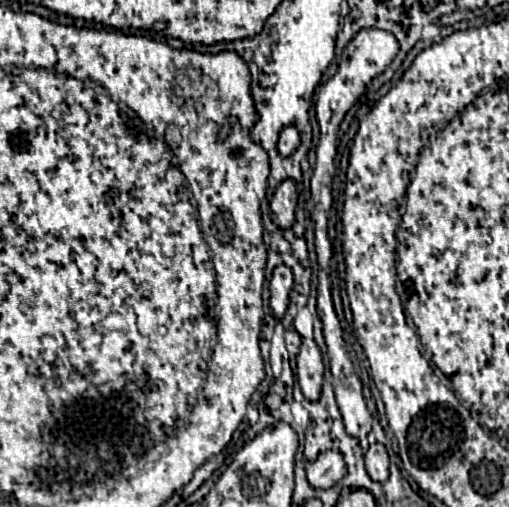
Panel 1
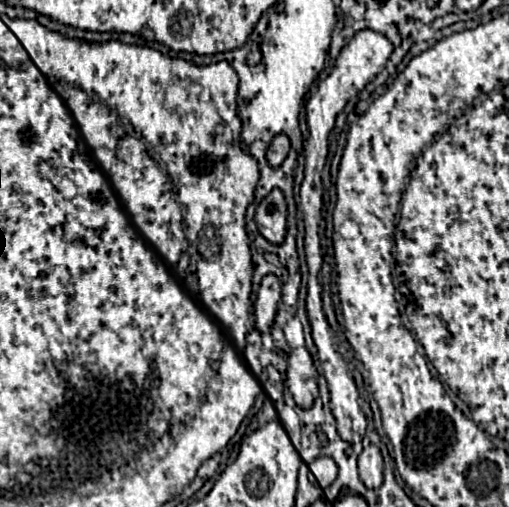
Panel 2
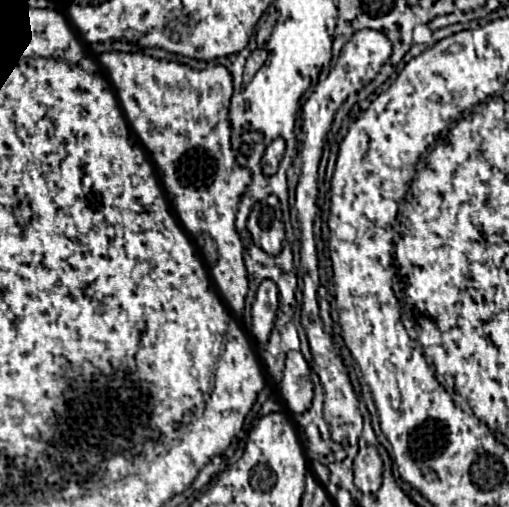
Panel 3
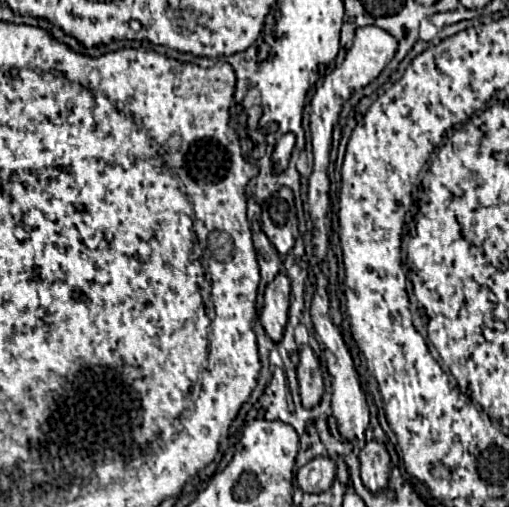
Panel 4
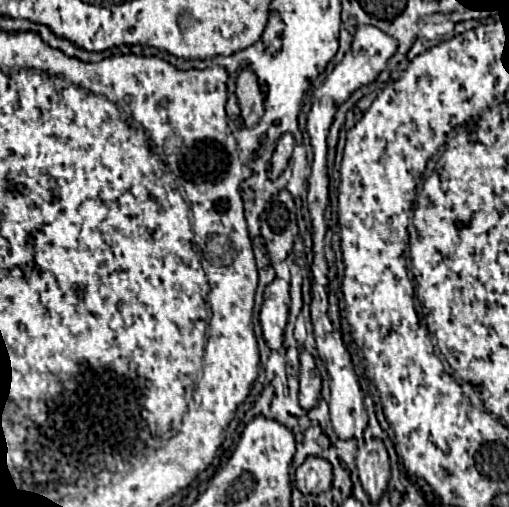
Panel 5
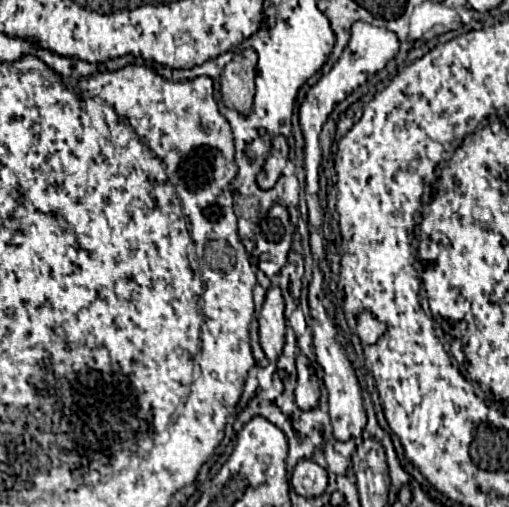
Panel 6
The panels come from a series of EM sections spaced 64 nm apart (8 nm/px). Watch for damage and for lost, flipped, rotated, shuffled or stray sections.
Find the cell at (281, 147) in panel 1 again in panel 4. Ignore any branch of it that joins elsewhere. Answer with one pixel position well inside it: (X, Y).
(283, 151)

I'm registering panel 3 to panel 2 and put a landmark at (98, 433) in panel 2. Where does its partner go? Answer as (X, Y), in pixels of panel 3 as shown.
(100, 432)

